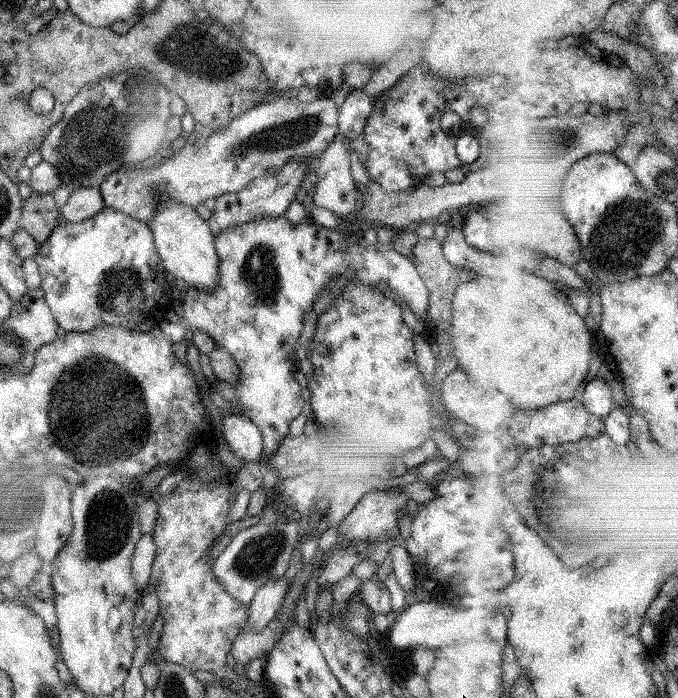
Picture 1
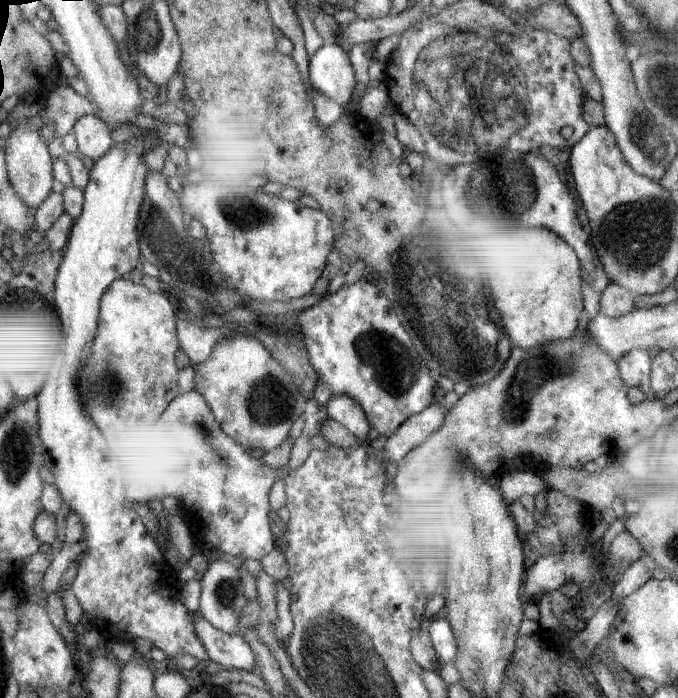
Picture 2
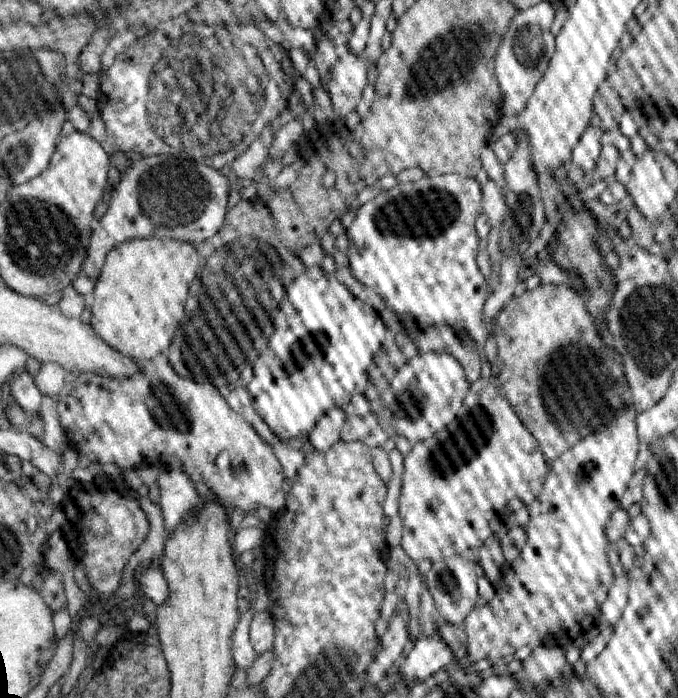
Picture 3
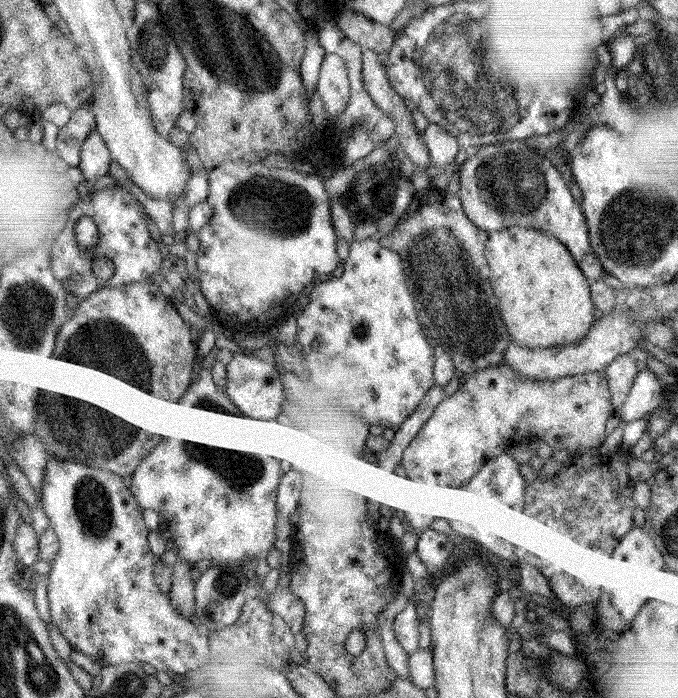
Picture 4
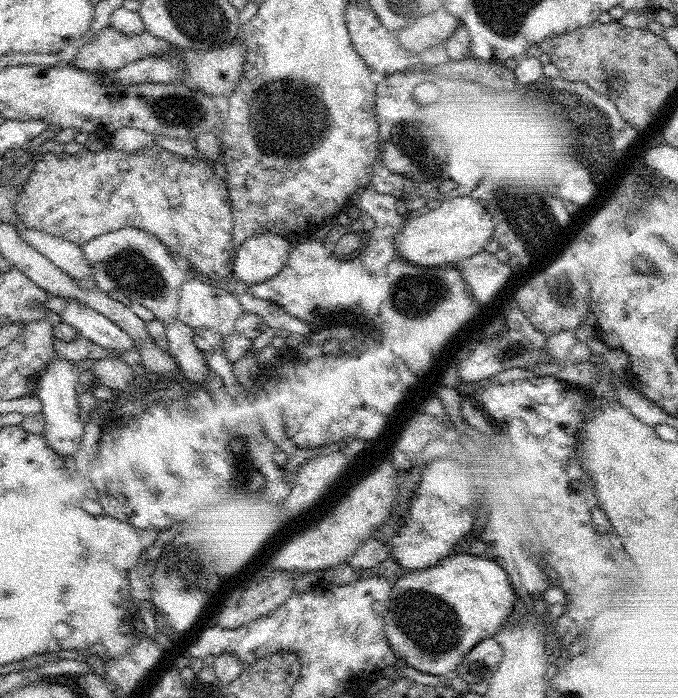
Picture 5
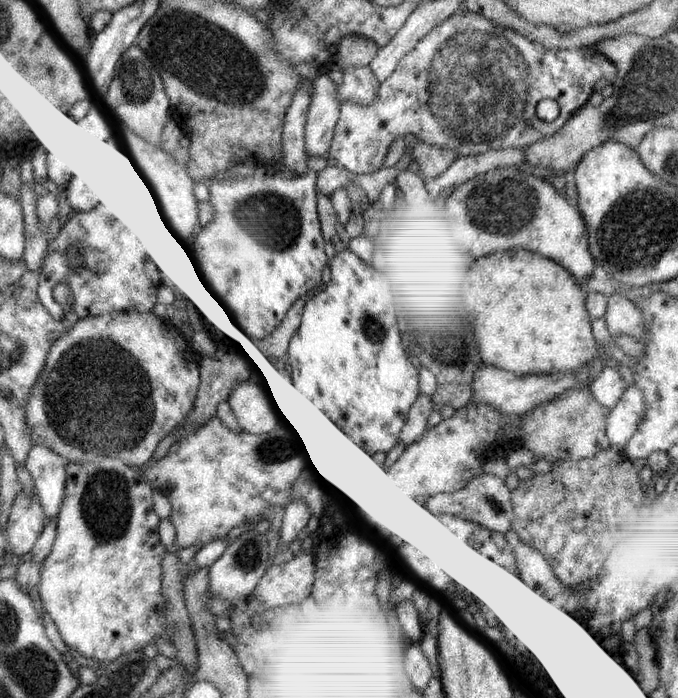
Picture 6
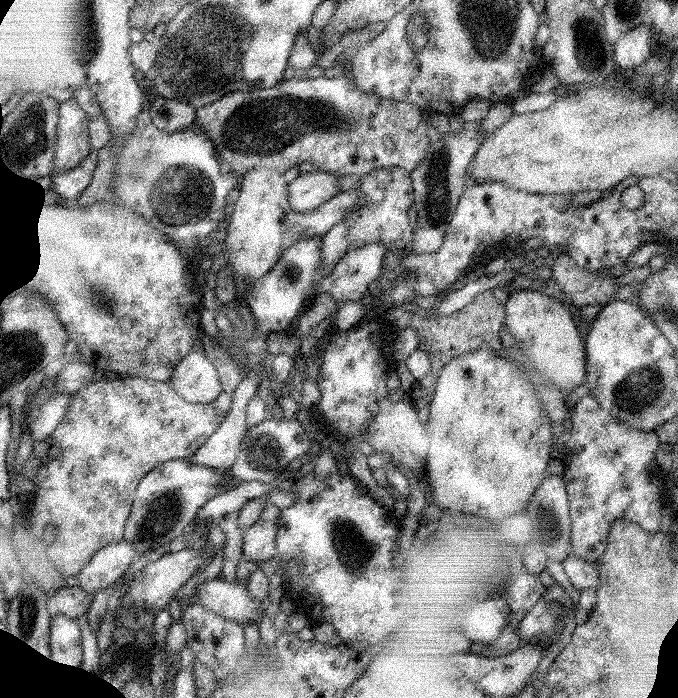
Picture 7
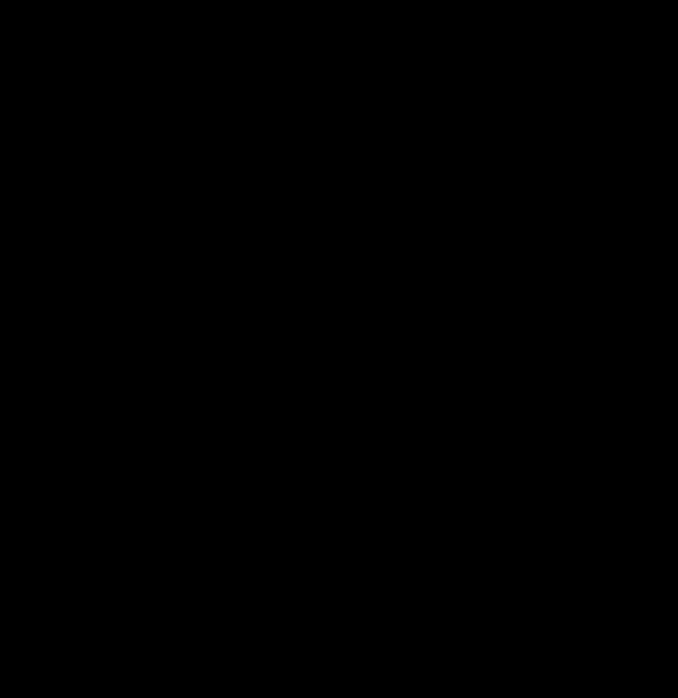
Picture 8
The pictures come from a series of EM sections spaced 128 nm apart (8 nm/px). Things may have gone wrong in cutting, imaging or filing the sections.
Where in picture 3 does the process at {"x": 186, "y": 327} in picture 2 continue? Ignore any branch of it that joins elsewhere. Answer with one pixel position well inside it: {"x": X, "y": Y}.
{"x": 454, "y": 341}

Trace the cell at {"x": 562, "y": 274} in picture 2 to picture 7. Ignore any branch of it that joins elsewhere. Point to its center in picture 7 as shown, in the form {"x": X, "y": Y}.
{"x": 490, "y": 439}

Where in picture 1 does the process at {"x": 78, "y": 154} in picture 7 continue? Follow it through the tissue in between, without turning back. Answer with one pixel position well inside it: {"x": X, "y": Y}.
{"x": 5, "y": 262}

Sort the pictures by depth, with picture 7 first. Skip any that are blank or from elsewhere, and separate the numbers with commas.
7, 5, 1, 6, 4, 3, 2

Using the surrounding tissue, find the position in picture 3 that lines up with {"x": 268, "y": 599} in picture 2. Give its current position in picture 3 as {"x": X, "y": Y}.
{"x": 409, "y": 599}

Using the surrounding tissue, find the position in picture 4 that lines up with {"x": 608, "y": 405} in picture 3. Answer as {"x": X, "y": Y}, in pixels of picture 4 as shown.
{"x": 64, "y": 420}

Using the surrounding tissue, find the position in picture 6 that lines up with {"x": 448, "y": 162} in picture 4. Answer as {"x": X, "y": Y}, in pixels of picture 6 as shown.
{"x": 436, "y": 183}

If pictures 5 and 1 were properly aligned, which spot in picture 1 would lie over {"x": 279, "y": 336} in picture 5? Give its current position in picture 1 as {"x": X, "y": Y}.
{"x": 308, "y": 426}

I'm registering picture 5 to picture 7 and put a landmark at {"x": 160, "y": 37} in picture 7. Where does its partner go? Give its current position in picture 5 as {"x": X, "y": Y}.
{"x": 550, "y": 72}

